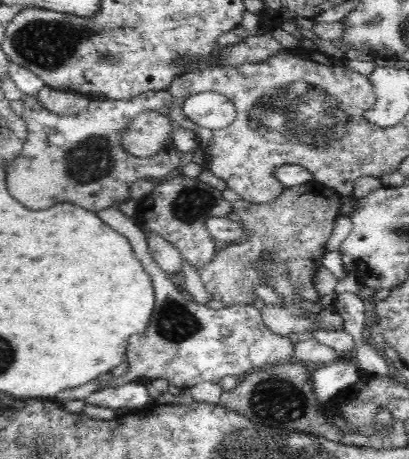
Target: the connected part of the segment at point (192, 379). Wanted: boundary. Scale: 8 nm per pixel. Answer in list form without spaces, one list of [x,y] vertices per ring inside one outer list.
[[[118,206],[100,210],[99,218],[130,240],[136,257],[151,275],[155,291],[153,316],[145,332],[133,334],[129,338],[126,350],[129,371],[126,375],[109,384],[96,380],[81,384],[77,388],[61,390],[57,392],[55,400],[61,404],[68,400],[85,400],[104,385],[119,386],[131,381],[137,382],[140,377],[167,379],[173,386],[188,389],[200,382],[221,382],[226,376],[241,379],[249,373],[261,371],[291,358],[293,342],[287,336],[273,333],[263,321],[262,312],[252,305],[233,305],[213,310],[195,300],[187,300],[180,287],[171,281],[171,275],[165,274],[155,262],[138,219],[123,214]]]

